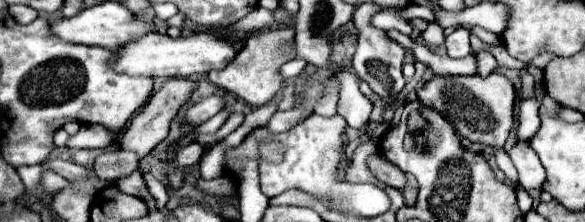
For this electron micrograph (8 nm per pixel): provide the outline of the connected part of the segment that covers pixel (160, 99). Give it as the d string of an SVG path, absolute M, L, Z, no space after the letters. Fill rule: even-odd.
M167 79L165 85L163 85L163 87L151 97L151 101L145 105L143 113L137 115L137 117L131 121L127 133L125 133L123 139L119 141L119 147L125 149L125 151L135 151L137 157L139 157L139 161L141 161L155 145L159 145L159 143L167 137L171 119L177 115L179 107L187 103L187 99L189 99L189 95L191 95L191 91L193 91L195 87L197 87L197 83L193 83L193 81L189 81L189 79Z

